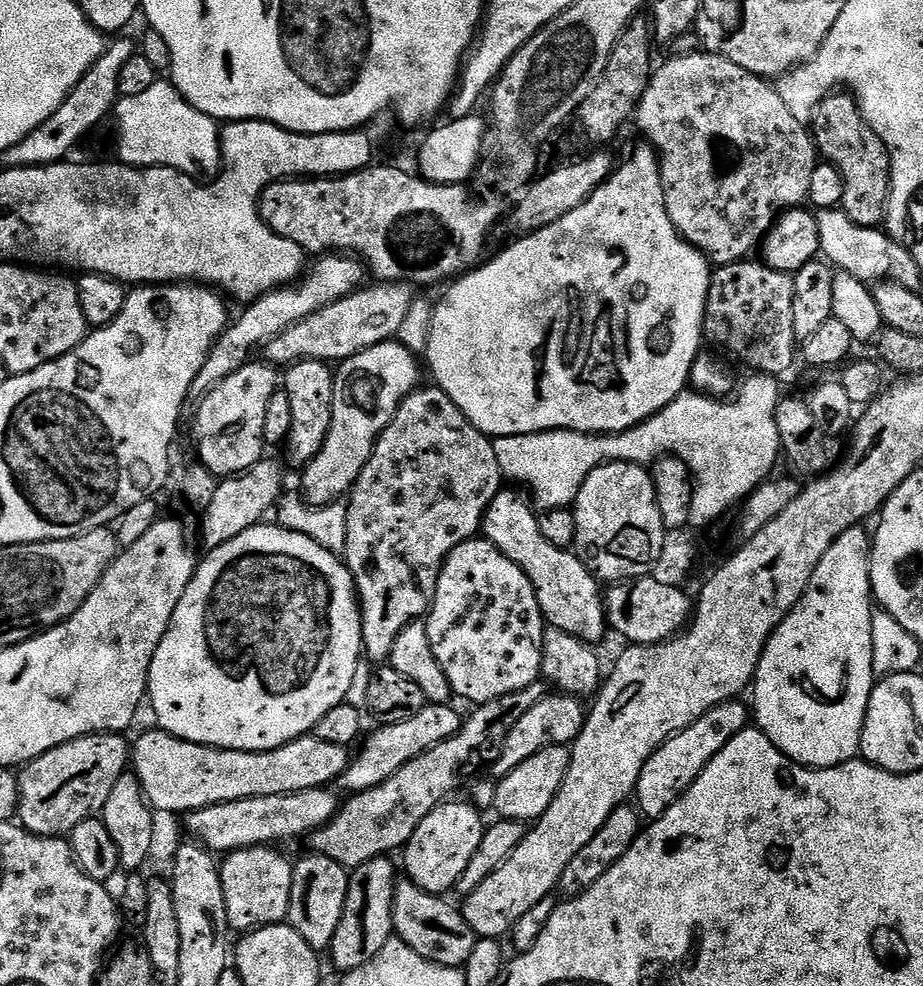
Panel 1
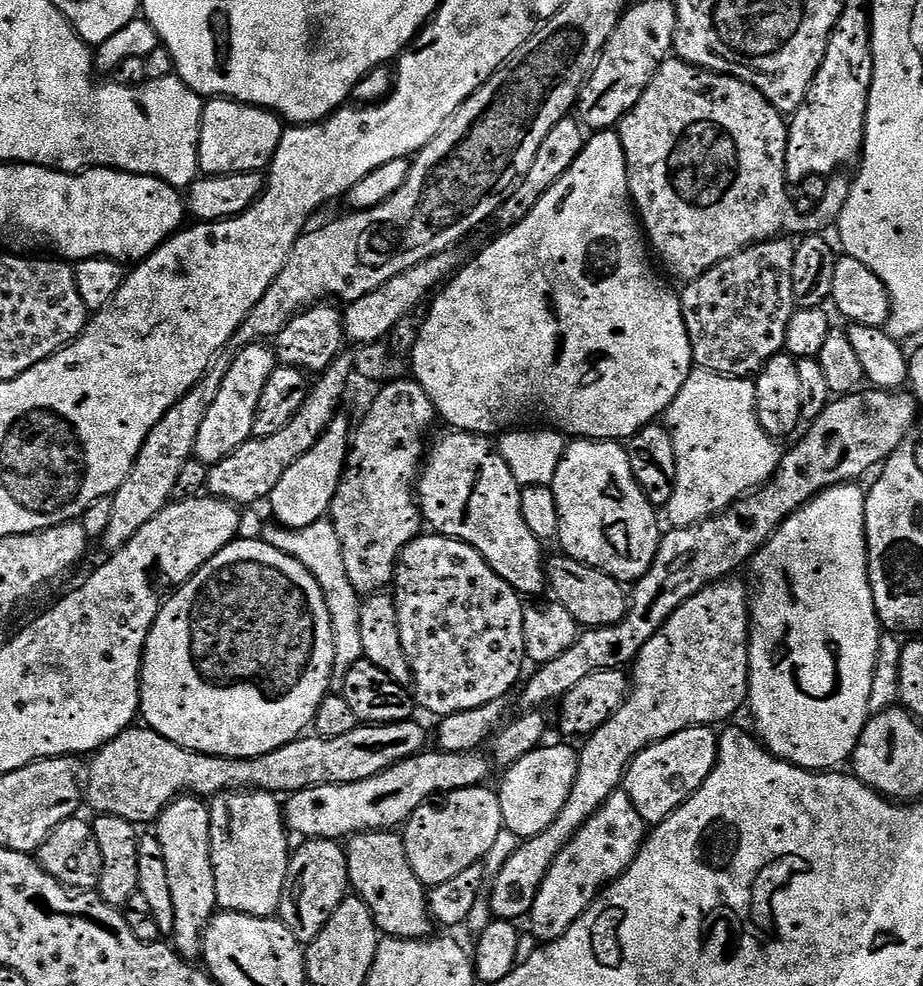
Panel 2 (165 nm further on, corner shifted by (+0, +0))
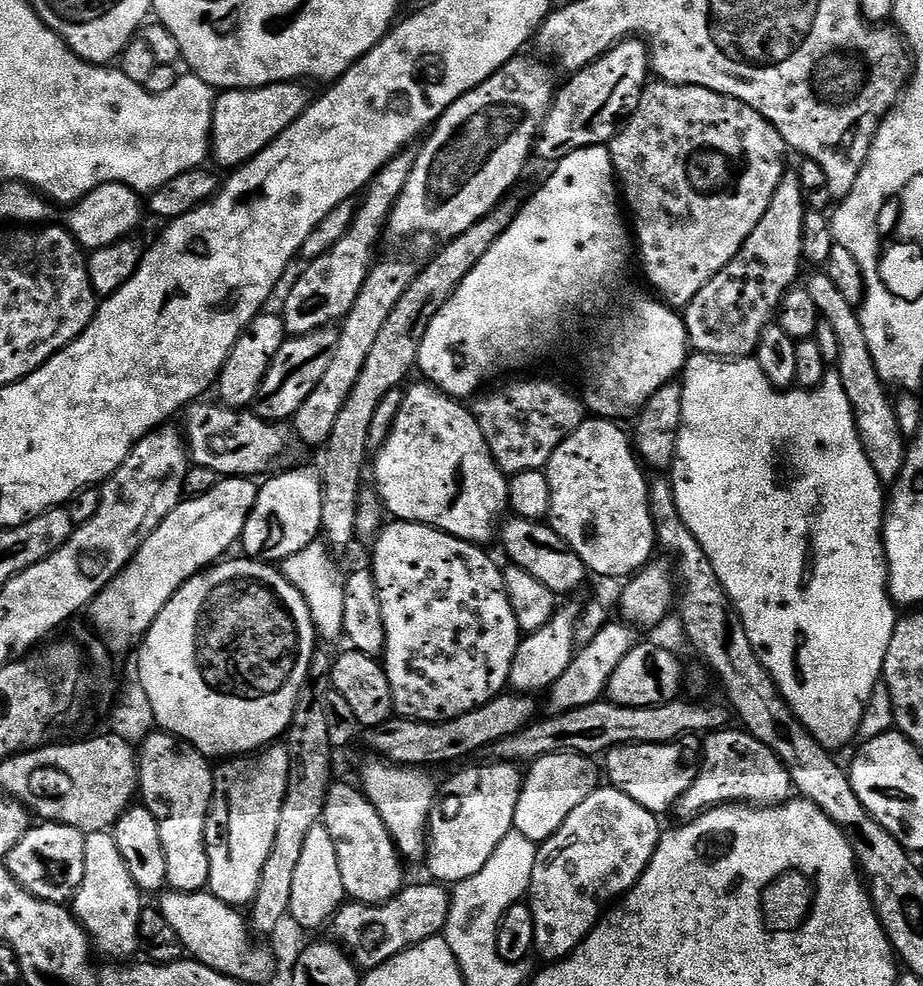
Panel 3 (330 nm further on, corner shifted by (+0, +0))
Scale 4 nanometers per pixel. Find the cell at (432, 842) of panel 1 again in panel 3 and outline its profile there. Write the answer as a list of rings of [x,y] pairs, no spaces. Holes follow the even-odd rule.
[[[511,762],[491,763],[464,768],[449,778],[445,788],[443,785],[443,795],[445,792],[452,796],[448,800],[452,813],[444,820],[440,810],[433,811],[428,822],[426,861],[433,881],[455,886],[478,874],[478,870],[490,862],[494,850],[498,850],[498,842],[514,830],[514,814],[522,783],[521,769]]]

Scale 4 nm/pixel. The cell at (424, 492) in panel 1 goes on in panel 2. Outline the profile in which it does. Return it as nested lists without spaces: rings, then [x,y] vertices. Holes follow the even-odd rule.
[[[414,378],[390,380],[381,388],[364,421],[357,428],[355,425],[348,463],[330,509],[338,542],[342,542],[346,578],[361,594],[387,589],[393,583],[405,546],[421,535],[422,513],[416,491],[429,443],[428,431],[438,420],[436,407]]]

